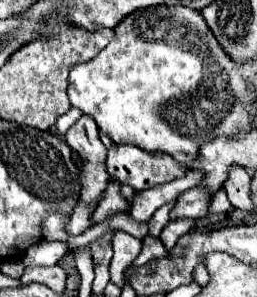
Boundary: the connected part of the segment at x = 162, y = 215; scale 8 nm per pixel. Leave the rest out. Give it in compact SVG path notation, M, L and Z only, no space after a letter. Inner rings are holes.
M171 201L171 203L167 203L167 205L159 207L159 209L153 213L153 217L149 219L149 235L157 237L157 235L161 233L161 229L171 221L171 219L169 219L169 213L171 213L173 205L175 205L175 203Z

